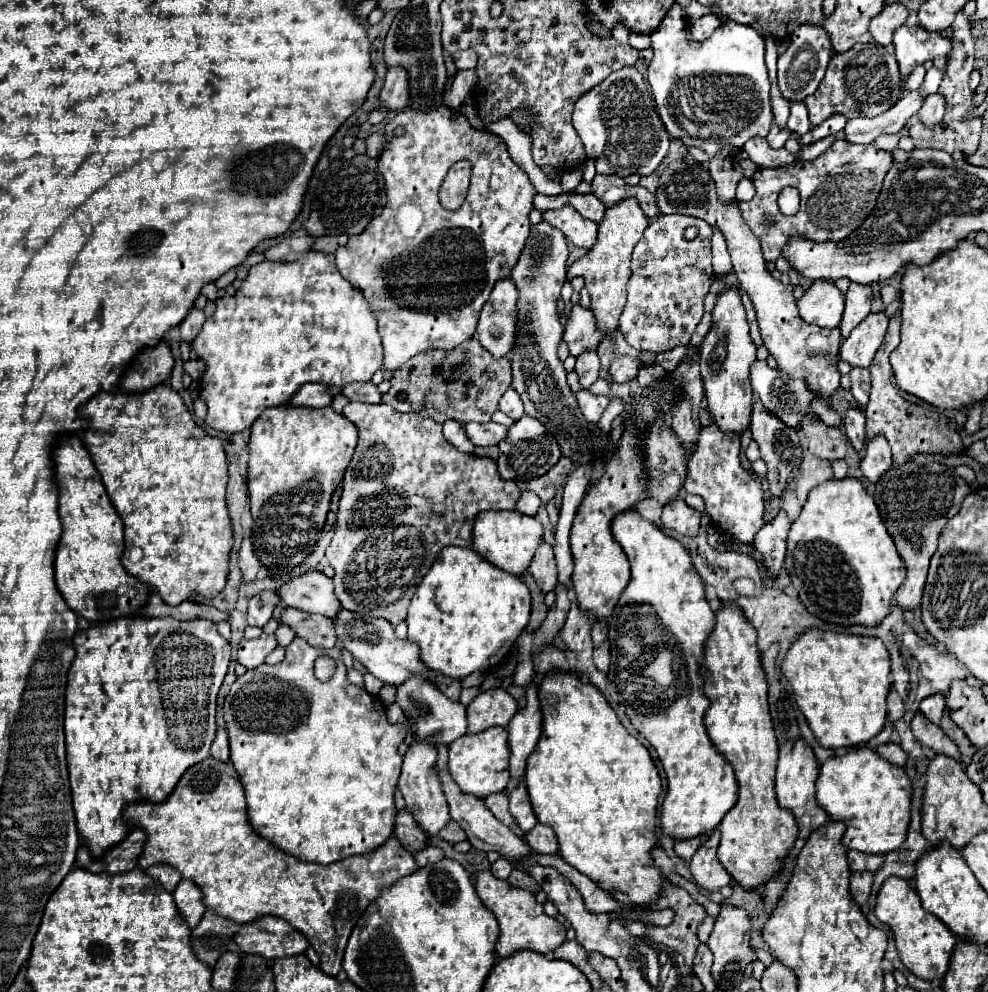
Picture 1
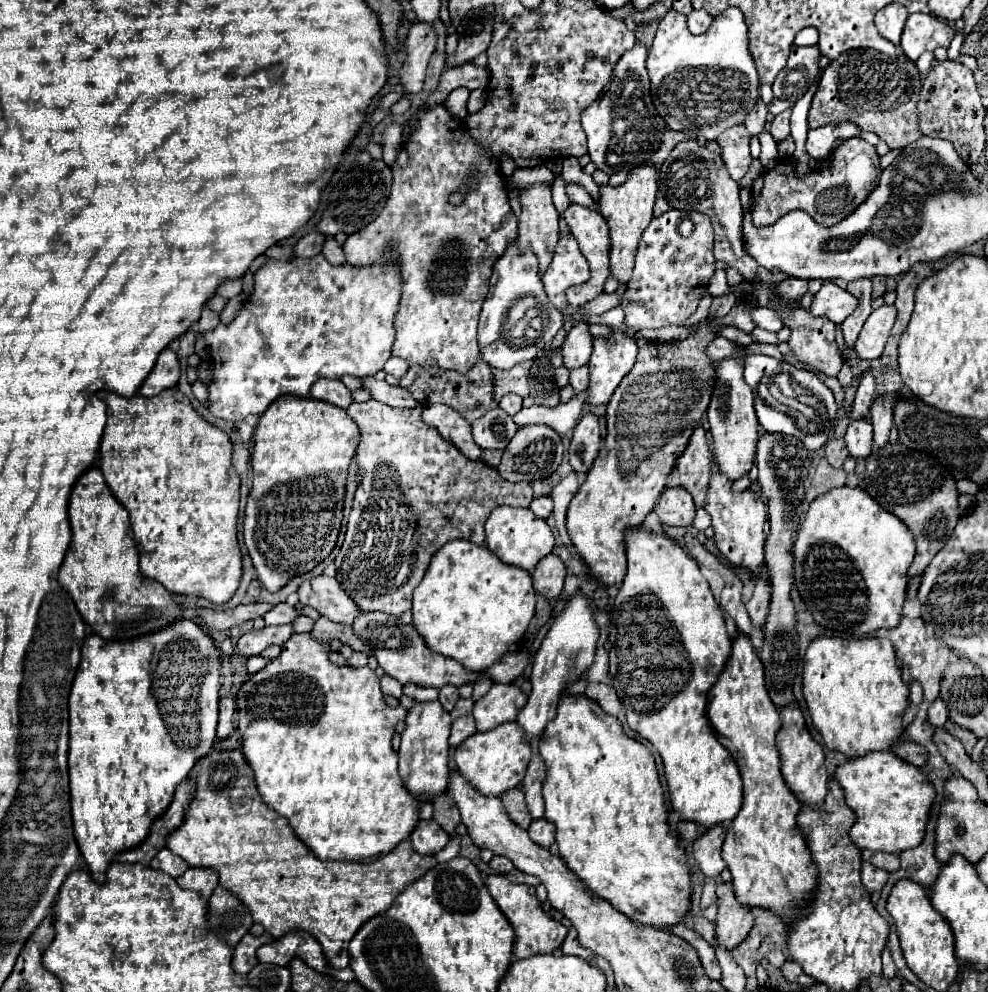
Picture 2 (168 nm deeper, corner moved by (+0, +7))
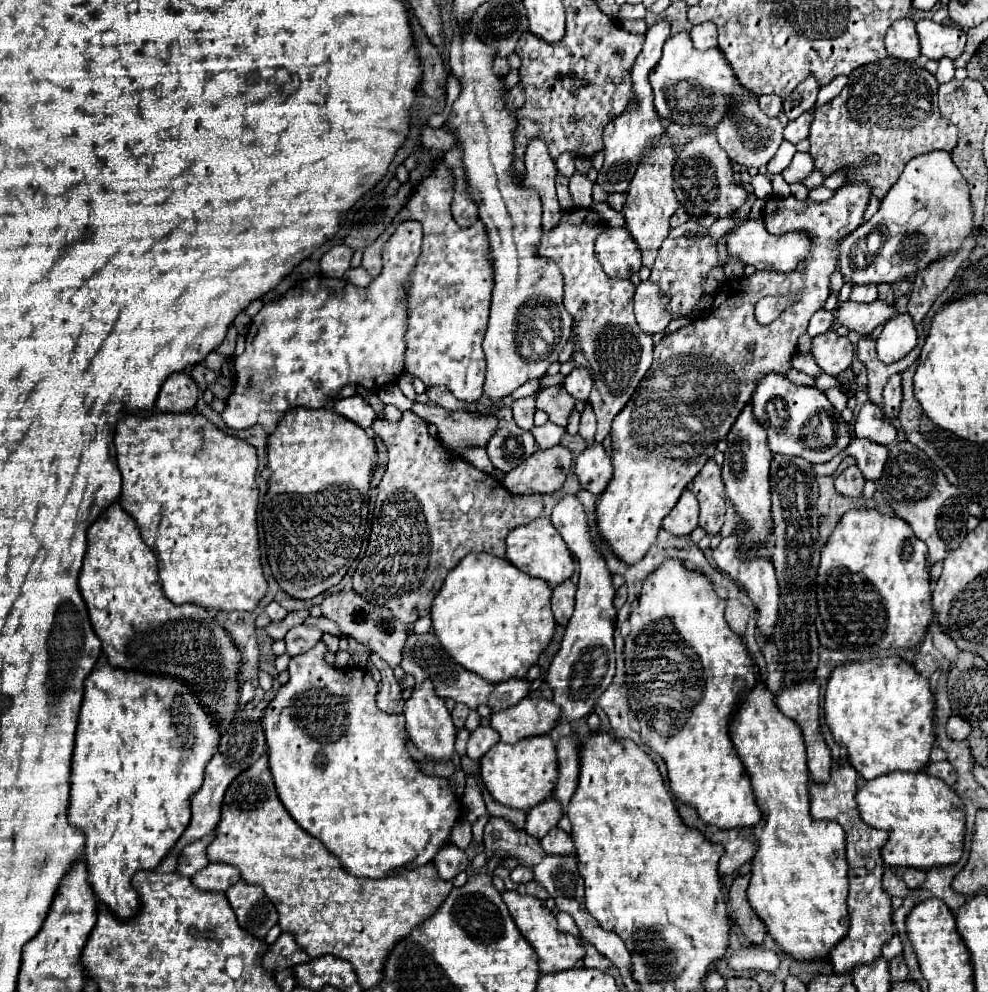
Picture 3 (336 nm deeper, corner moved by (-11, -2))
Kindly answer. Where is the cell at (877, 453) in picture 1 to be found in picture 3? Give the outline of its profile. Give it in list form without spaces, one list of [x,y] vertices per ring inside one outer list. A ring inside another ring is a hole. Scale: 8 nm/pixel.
[[[895,373],[889,377],[885,389],[883,389],[883,413],[887,419],[893,419],[899,413],[901,405],[901,373]]]

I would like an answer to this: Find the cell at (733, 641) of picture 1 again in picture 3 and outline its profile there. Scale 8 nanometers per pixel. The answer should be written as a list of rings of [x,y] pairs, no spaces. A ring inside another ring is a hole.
[[[763,683],[749,691],[731,723],[733,745],[751,777],[755,799],[763,811],[763,819],[755,825],[755,837],[759,839],[759,851],[753,857],[751,883],[747,897],[755,913],[763,919],[769,935],[777,947],[791,955],[795,961],[819,961],[829,959],[831,949],[839,943],[849,929],[847,915],[847,857],[845,857],[845,831],[837,821],[817,821],[809,815],[809,793],[807,793],[807,755],[799,727],[785,717]]]

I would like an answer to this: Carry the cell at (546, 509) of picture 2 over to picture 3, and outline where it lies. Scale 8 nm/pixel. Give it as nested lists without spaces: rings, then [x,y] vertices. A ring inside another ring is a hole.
[[[565,495],[555,505],[551,523],[567,543],[573,557],[579,561],[579,585],[577,585],[575,613],[565,629],[561,649],[549,667],[547,683],[555,693],[553,701],[563,709],[561,721],[577,721],[591,713],[597,699],[609,687],[615,675],[615,649],[613,649],[613,631],[617,619],[617,609],[613,607],[615,587],[611,583],[611,573],[605,565],[603,553],[591,541],[585,507],[575,495]]]

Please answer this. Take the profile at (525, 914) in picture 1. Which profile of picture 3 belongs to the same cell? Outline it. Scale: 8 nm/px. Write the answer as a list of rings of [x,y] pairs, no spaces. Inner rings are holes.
[[[505,891],[503,893],[503,901],[509,907],[509,913],[515,921],[515,925],[519,927],[521,935],[533,945],[533,949],[539,955],[539,969],[541,973],[559,973],[559,971],[567,971],[573,969],[577,965],[577,961],[581,961],[585,957],[585,947],[579,939],[575,939],[573,935],[565,935],[559,931],[557,927],[557,919],[555,915],[545,907],[545,903],[537,897],[529,897],[529,895],[519,895],[515,891]]]

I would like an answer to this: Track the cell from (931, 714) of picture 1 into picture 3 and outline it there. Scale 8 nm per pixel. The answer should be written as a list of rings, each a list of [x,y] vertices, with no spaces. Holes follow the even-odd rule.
[[[953,715],[949,721],[947,721],[947,735],[955,741],[965,741],[969,735],[971,735],[971,725],[967,721],[963,721],[961,717]]]

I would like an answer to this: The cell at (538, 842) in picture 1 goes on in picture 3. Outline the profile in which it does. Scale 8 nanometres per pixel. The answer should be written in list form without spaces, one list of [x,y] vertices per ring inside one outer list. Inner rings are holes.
[[[557,827],[553,831],[549,831],[539,843],[545,849],[545,853],[549,853],[549,855],[569,855],[569,853],[573,853],[571,835],[567,835],[565,831],[561,831]]]

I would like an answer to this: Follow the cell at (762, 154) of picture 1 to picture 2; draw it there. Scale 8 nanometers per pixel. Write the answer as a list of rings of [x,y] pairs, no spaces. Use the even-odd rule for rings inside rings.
[[[760,100],[754,114],[748,114],[744,126],[746,130],[750,132],[750,136],[758,136],[762,130],[764,130],[764,124],[766,124],[766,114],[768,114],[768,106]]]

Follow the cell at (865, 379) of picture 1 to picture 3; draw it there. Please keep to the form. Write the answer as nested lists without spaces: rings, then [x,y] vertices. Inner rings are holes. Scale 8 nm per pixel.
[[[865,403],[855,417],[855,435],[873,439],[879,445],[891,445],[897,439],[897,429],[893,423],[885,423],[885,415],[877,405]]]

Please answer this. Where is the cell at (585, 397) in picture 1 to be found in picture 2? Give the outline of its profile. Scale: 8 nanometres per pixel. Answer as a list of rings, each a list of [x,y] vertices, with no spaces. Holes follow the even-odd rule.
[[[586,412],[582,420],[576,424],[574,434],[572,434],[572,444],[568,450],[568,460],[570,466],[576,472],[586,474],[598,456],[600,450],[600,426],[598,426],[598,416],[594,412]]]

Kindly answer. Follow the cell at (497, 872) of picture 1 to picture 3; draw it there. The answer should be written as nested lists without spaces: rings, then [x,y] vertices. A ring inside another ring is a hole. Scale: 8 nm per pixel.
[[[519,865],[519,867],[515,867],[515,869],[511,871],[511,879],[513,879],[515,883],[527,883],[527,881],[533,879],[533,871],[531,871],[529,867],[525,867],[525,865]]]

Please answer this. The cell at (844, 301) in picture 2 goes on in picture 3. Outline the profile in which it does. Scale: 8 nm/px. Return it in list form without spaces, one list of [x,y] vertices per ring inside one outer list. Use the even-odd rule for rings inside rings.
[[[845,301],[841,303],[841,307],[837,311],[833,311],[835,323],[833,329],[837,325],[845,325],[851,331],[857,331],[859,335],[867,335],[871,333],[875,327],[885,325],[889,319],[895,317],[895,307],[885,303],[885,301],[873,301],[873,303],[853,303],[853,301]]]

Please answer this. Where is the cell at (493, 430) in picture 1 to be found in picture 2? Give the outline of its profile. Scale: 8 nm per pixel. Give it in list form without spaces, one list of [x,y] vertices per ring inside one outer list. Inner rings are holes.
[[[494,408],[486,412],[482,418],[472,422],[472,434],[480,448],[506,448],[506,442],[514,436],[518,426],[512,422],[504,410]]]

